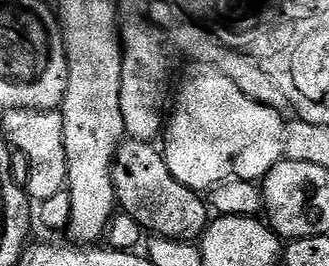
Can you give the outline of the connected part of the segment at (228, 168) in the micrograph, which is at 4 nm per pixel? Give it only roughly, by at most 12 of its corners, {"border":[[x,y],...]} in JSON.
{"border":[[187,64],[162,133],[194,193],[257,184],[283,158],[270,109]]}

